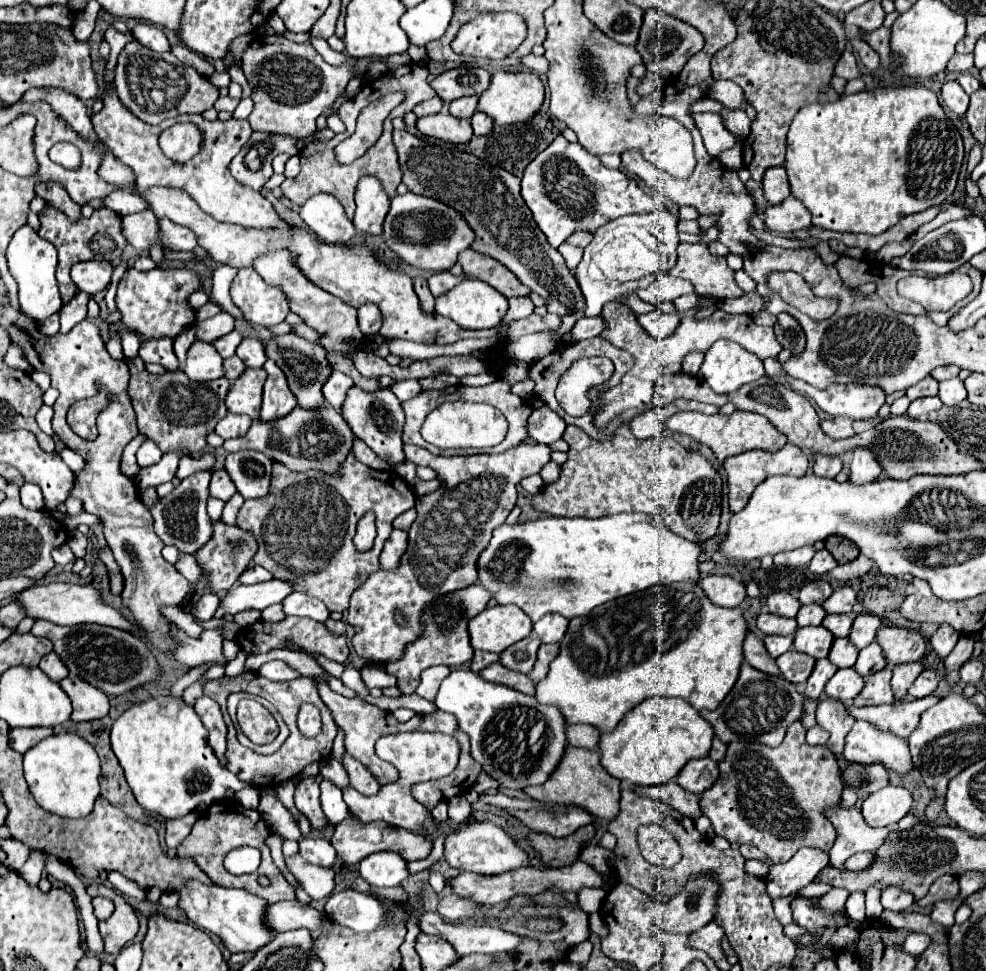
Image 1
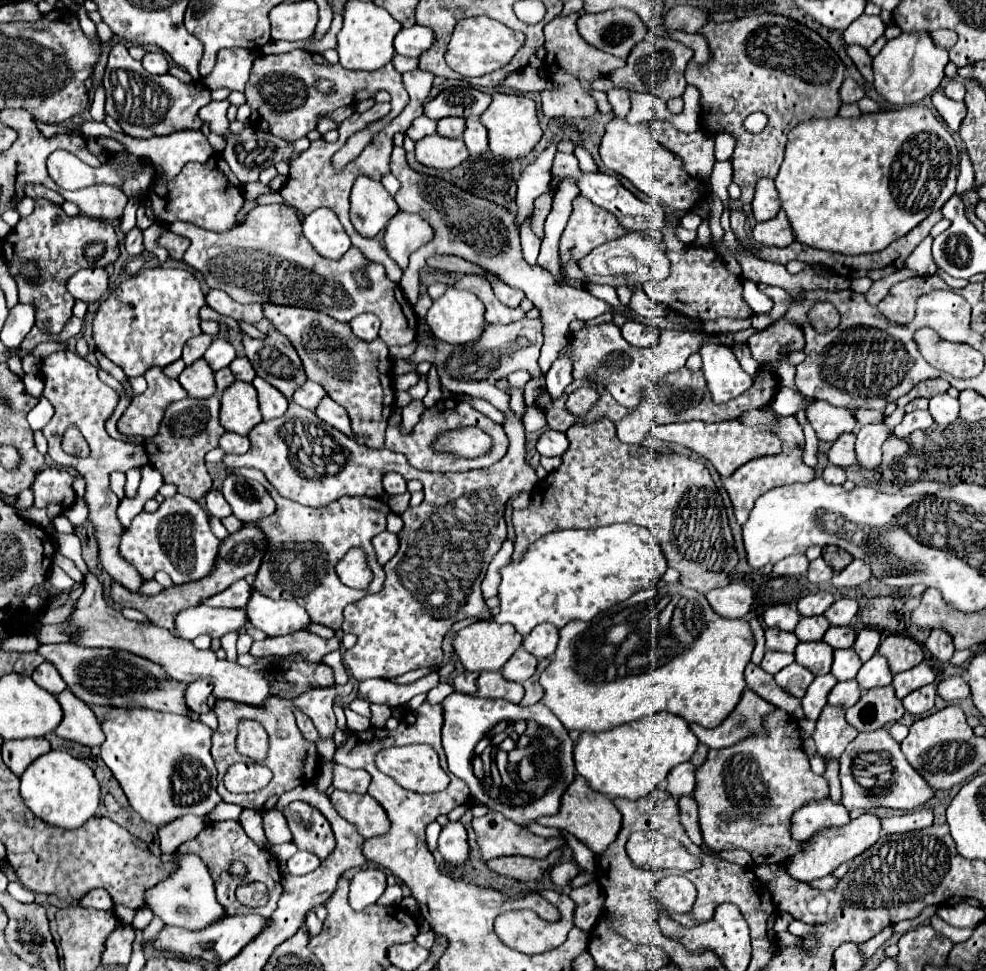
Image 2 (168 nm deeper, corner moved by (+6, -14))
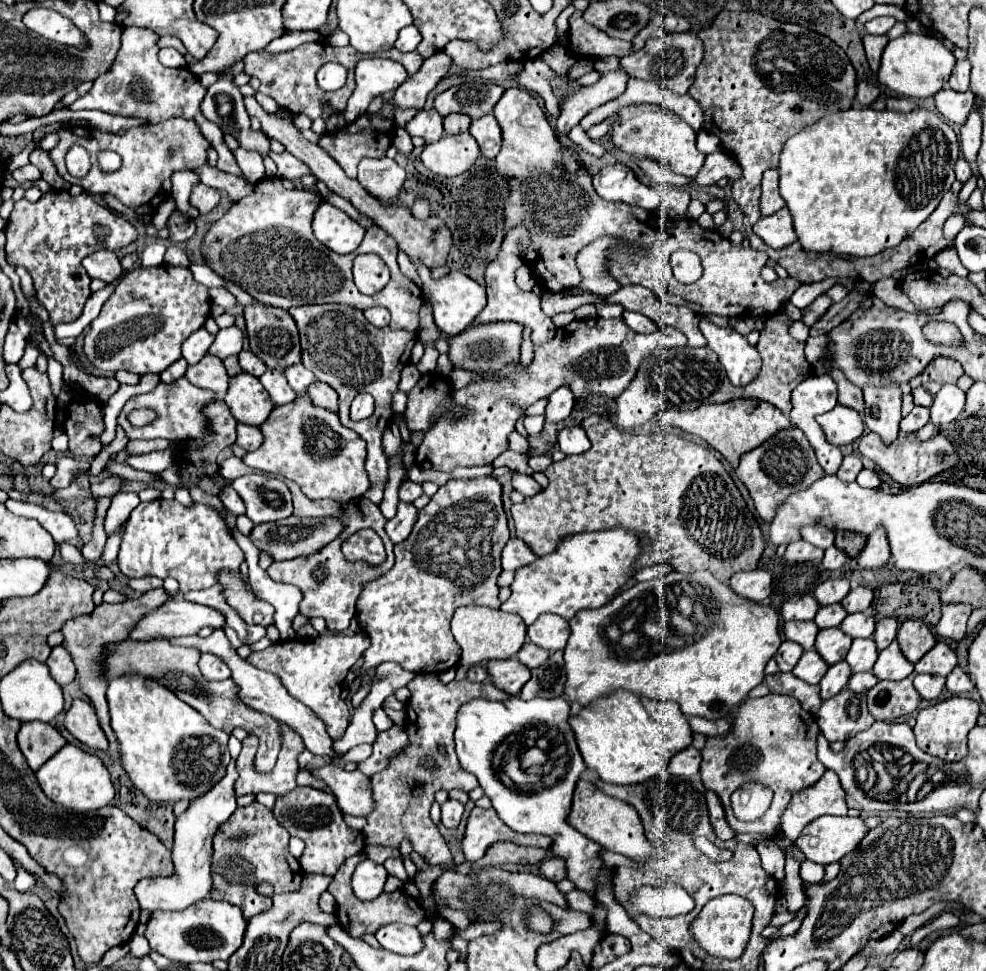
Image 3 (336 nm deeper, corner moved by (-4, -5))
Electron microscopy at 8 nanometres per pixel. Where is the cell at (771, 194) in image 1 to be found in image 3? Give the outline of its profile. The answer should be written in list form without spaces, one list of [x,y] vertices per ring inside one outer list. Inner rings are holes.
[[[766,170],[764,178],[762,178],[762,198],[760,198],[760,212],[764,216],[770,216],[774,212],[778,212],[780,208],[786,206],[784,198],[780,196],[778,190],[778,170]]]

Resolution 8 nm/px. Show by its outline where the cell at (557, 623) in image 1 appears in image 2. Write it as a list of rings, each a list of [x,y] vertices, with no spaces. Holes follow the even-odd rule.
[[[550,623],[536,625],[532,629],[532,633],[526,635],[522,645],[524,645],[524,649],[528,653],[532,653],[538,659],[550,657],[550,655],[554,655],[556,645],[558,645],[558,629],[554,625],[550,625]]]

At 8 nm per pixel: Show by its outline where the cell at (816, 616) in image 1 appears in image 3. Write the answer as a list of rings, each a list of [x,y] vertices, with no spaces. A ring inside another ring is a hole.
[[[832,604],[832,606],[824,606],[818,610],[814,622],[818,624],[818,628],[832,628],[832,626],[840,626],[840,622],[846,618],[846,610],[840,604]]]

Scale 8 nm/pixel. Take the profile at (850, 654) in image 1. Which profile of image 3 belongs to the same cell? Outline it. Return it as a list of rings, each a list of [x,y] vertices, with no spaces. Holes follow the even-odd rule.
[[[856,638],[846,656],[846,662],[850,664],[852,672],[866,672],[866,670],[872,670],[876,658],[878,658],[878,650],[876,650],[874,640],[872,638]]]

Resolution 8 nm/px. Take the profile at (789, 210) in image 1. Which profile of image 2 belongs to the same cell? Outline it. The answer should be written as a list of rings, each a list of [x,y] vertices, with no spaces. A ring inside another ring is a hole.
[[[780,211],[770,221],[758,223],[752,229],[752,237],[754,237],[754,241],[758,241],[762,245],[768,245],[768,247],[786,247],[786,245],[790,245],[794,241],[792,227],[790,227],[784,211]]]

